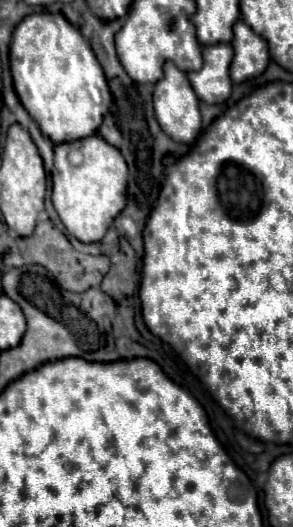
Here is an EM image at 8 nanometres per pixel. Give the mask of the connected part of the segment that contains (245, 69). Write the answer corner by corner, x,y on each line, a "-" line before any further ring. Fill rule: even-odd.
242,20
234,24
234,38
232,38
232,48
234,48
234,60
230,66
230,76
236,84
258,78
268,62
268,44
264,44
264,38
256,36
252,28
248,28

